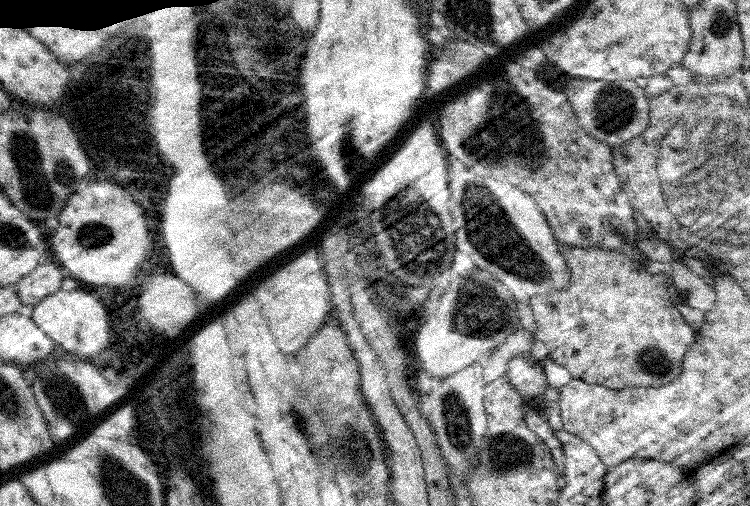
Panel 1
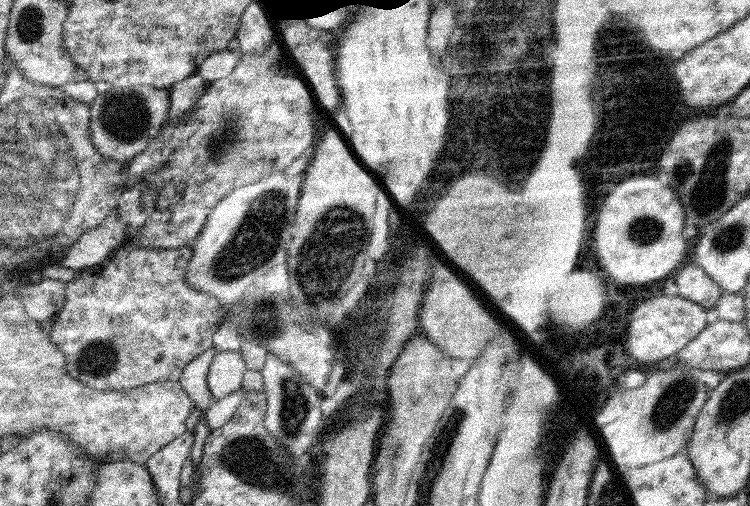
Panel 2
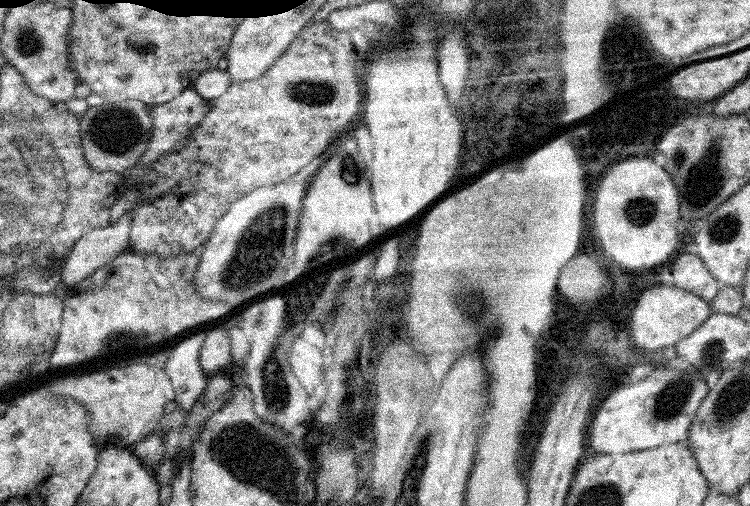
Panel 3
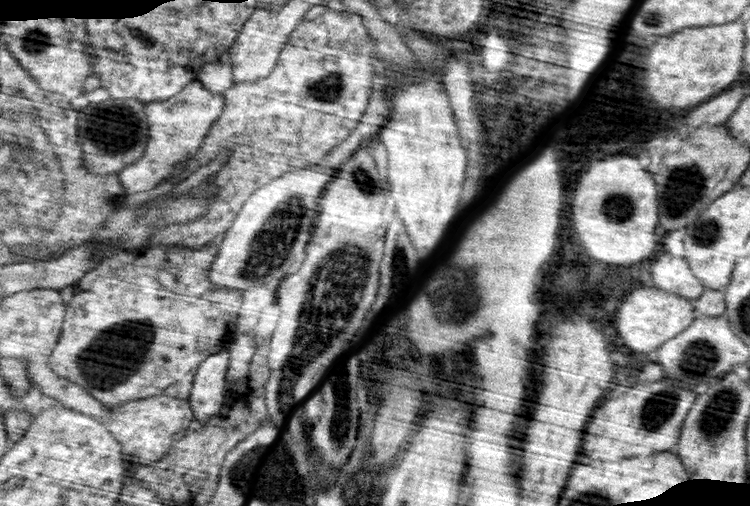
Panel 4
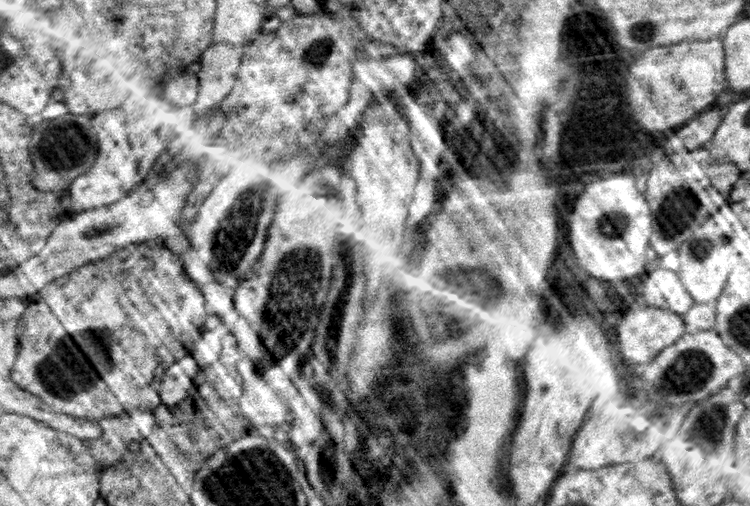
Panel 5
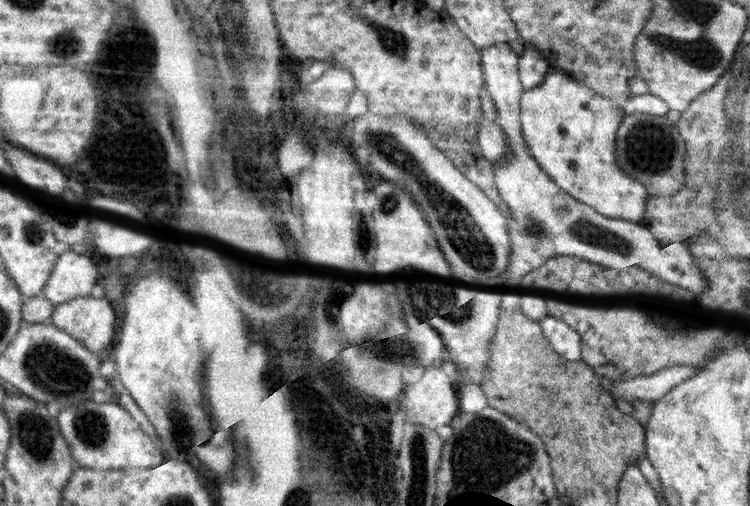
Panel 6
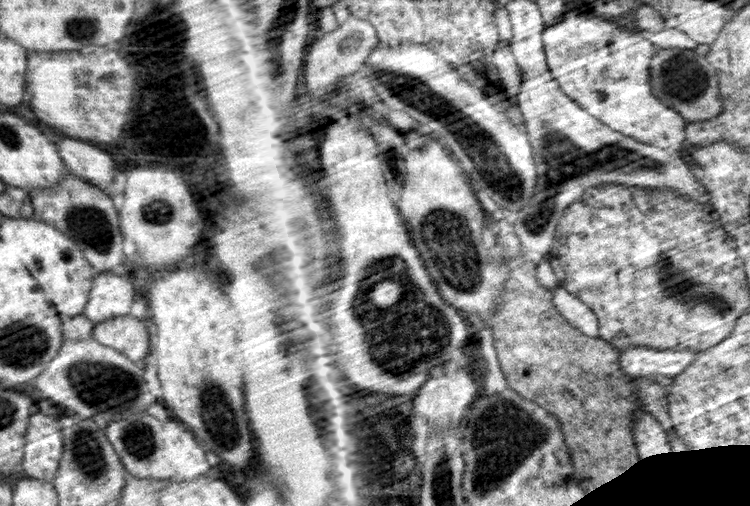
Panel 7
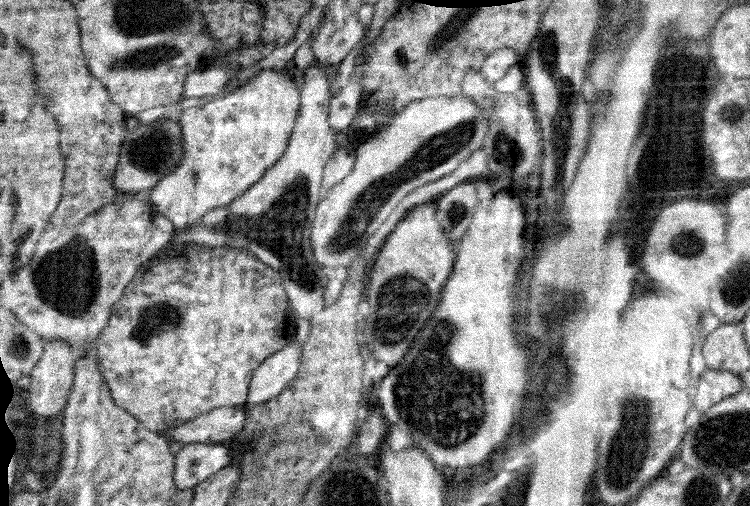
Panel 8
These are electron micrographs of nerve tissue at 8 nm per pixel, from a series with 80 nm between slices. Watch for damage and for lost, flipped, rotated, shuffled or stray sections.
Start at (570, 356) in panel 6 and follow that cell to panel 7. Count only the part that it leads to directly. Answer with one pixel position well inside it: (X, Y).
(568, 305)

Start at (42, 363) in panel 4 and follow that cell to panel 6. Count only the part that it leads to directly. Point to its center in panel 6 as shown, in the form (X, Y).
(743, 301)

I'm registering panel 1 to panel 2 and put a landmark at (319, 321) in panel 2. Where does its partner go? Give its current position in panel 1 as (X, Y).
(427, 314)

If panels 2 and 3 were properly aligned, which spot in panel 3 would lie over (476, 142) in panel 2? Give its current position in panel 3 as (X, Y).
(491, 151)

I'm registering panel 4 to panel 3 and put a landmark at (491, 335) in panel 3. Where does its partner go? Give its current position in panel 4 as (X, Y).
(479, 336)

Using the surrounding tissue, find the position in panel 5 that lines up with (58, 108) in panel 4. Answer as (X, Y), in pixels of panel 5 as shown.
(17, 125)

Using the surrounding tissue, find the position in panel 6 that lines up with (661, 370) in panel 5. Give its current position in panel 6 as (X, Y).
(71, 359)

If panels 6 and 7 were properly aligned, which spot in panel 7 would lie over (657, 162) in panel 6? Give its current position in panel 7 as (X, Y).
(684, 90)

